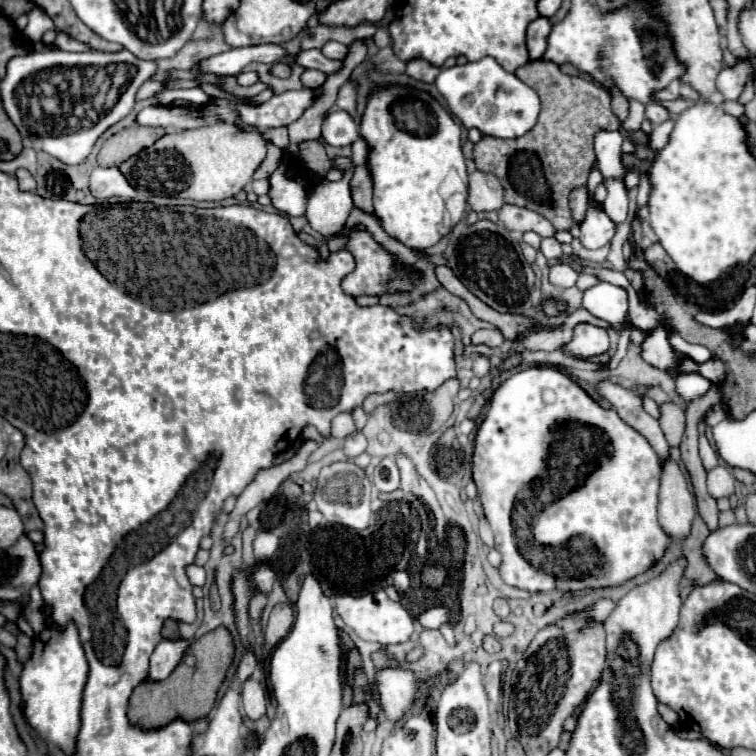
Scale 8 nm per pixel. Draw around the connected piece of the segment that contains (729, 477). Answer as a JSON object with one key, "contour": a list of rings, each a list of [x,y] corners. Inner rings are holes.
{"contour":[[[715,467],[707,473],[707,491],[711,497],[731,497],[735,491],[735,477],[729,467]]]}

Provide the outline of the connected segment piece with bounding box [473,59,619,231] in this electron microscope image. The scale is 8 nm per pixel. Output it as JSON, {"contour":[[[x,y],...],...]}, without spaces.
{"contour":[[[529,61],[515,71],[541,99],[541,113],[531,131],[519,139],[495,139],[485,135],[473,149],[479,171],[499,177],[505,189],[505,203],[537,211],[553,223],[557,231],[571,229],[575,223],[569,211],[569,193],[587,183],[593,153],[593,135],[599,129],[617,129],[619,119],[611,111],[611,97],[605,89],[581,77],[559,71],[551,61]]]}

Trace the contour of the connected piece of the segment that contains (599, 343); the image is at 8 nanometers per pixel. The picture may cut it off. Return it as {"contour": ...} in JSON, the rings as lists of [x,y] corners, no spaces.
{"contour":[[[577,325],[573,331],[573,339],[561,347],[567,357],[589,359],[593,355],[609,353],[609,335],[601,327],[593,325]]]}

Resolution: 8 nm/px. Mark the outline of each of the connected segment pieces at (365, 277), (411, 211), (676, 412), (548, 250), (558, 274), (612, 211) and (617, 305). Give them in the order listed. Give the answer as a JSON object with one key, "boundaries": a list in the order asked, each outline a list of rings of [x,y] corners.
{"boundaries":[[[[351,231],[351,241],[347,245],[347,249],[353,253],[357,267],[351,275],[345,277],[343,281],[343,289],[355,297],[359,295],[383,295],[387,291],[409,291],[413,289],[413,281],[407,275],[407,269],[393,269],[393,257],[373,239],[373,235],[369,231]]],[[[379,89],[367,101],[361,121],[361,137],[369,143],[369,171],[375,185],[373,205],[381,227],[405,247],[433,247],[447,235],[463,217],[467,207],[467,169],[461,153],[461,129],[451,115],[433,105],[437,129],[431,137],[413,137],[395,125],[391,107],[397,95],[389,89]]],[[[665,403],[665,405],[661,405],[659,423],[661,423],[661,429],[663,429],[669,445],[677,447],[681,443],[681,437],[685,431],[685,413],[677,405]]],[[[547,237],[541,241],[541,249],[539,249],[547,259],[557,259],[563,251],[561,251],[561,243],[555,237]]],[[[553,265],[551,271],[549,271],[551,283],[553,283],[555,287],[563,287],[563,289],[573,287],[575,281],[577,281],[577,275],[579,275],[579,273],[573,271],[573,269],[567,267],[567,265]]],[[[605,179],[607,199],[603,203],[603,211],[611,217],[613,223],[623,223],[627,219],[627,187],[623,179]]],[[[597,283],[583,293],[583,307],[595,317],[619,325],[627,317],[627,291],[611,283]]]]}

